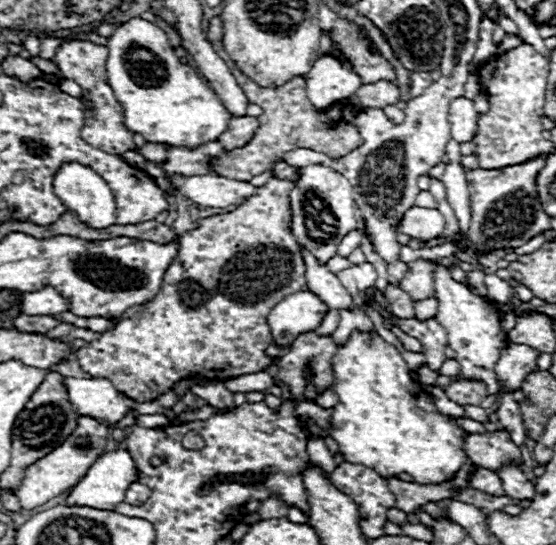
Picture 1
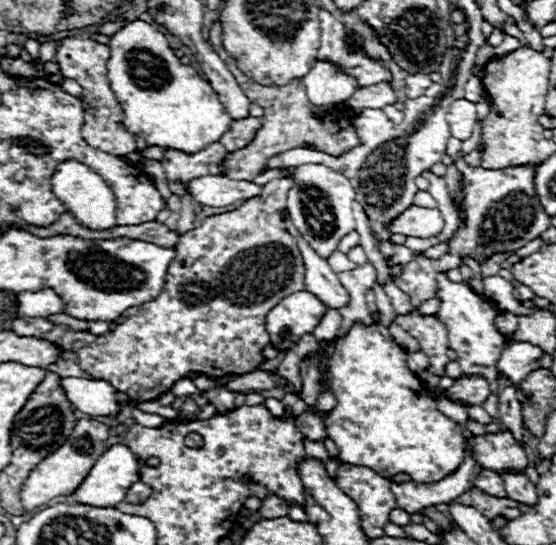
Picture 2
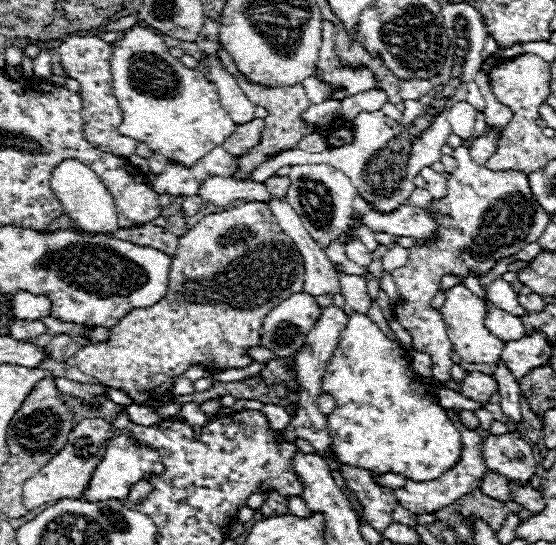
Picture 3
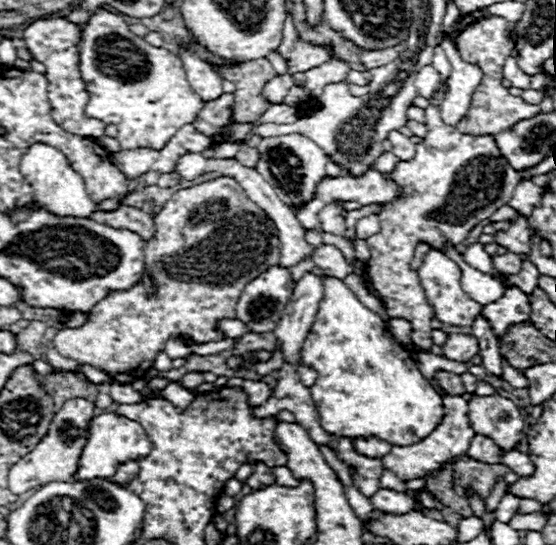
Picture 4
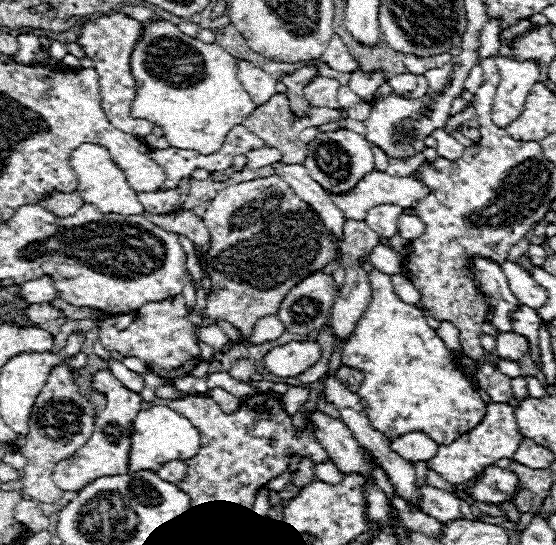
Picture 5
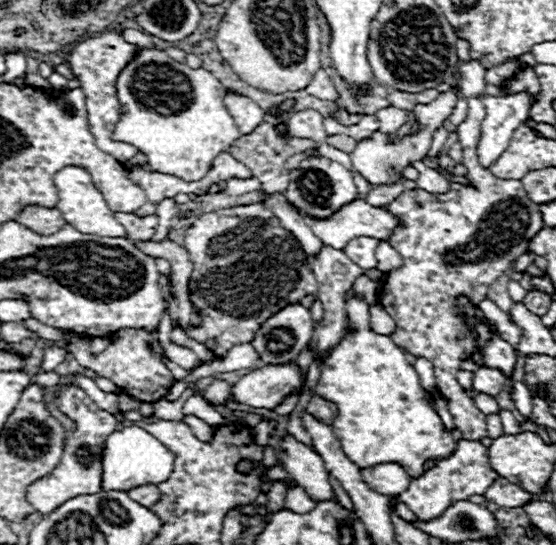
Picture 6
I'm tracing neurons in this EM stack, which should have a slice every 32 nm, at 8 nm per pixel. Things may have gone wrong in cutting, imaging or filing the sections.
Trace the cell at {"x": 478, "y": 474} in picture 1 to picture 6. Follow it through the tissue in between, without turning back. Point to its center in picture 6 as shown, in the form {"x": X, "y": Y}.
{"x": 506, "y": 495}

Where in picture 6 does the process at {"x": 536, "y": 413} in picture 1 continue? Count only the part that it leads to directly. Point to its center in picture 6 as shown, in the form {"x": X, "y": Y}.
{"x": 540, "y": 370}

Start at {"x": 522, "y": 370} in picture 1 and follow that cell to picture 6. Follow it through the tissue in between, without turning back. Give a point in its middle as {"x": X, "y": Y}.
{"x": 537, "y": 340}

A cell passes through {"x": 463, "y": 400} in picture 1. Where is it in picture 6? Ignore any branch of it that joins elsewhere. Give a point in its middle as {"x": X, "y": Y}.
{"x": 487, "y": 381}

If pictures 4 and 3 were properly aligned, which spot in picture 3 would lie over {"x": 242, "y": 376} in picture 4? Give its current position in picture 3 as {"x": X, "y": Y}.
{"x": 261, "y": 403}

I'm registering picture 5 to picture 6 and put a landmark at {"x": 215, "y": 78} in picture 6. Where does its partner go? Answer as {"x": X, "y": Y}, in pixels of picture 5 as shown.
{"x": 229, "y": 52}

